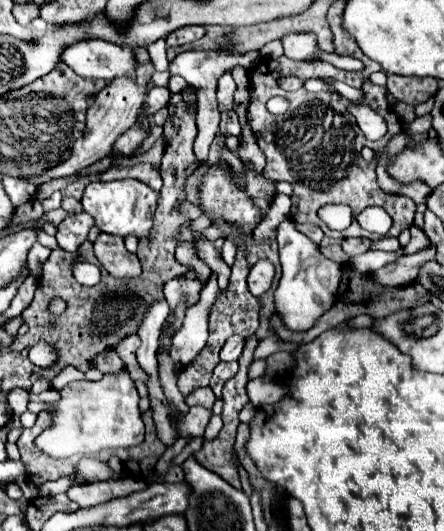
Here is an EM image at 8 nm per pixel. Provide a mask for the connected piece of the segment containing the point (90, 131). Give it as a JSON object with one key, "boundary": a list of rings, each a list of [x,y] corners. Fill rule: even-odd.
{"boundary":[[[138,66],[136,84],[132,84],[132,80],[112,80],[102,92],[98,92],[94,96],[92,106],[88,108],[88,126],[84,130],[84,136],[80,140],[76,140],[76,144],[72,148],[72,158],[68,158],[64,164],[58,164],[56,168],[52,168],[52,172],[44,172],[44,176],[36,176],[36,180],[30,180],[30,182],[40,186],[52,178],[74,174],[74,172],[94,164],[96,160],[108,156],[112,152],[112,146],[118,140],[118,136],[122,132],[126,132],[136,122],[138,112],[140,112],[142,102],[144,102],[144,92],[148,90],[146,84],[148,84],[152,72],[154,72],[152,66]]]}

